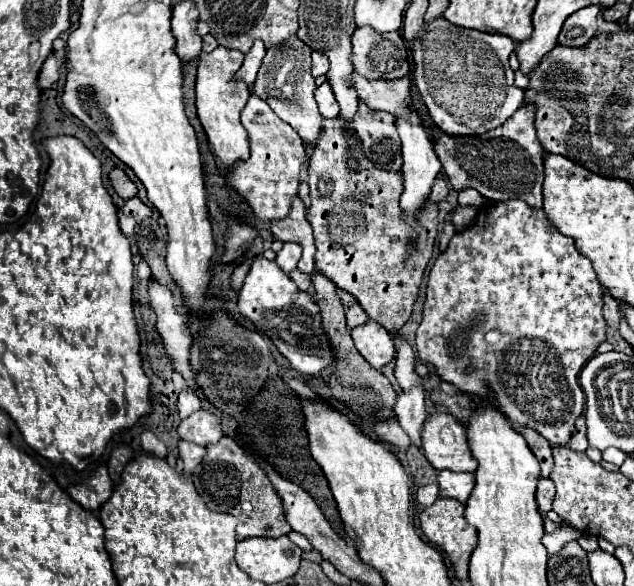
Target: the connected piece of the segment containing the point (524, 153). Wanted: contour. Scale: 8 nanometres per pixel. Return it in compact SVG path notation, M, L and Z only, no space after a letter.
M523 105L505 125L481 135L481 137L449 137L439 133L435 141L435 153L449 177L449 185L455 191L467 187L477 189L483 197L493 201L525 199L531 207L541 207L541 183L543 183L543 155L535 125L535 107Z

